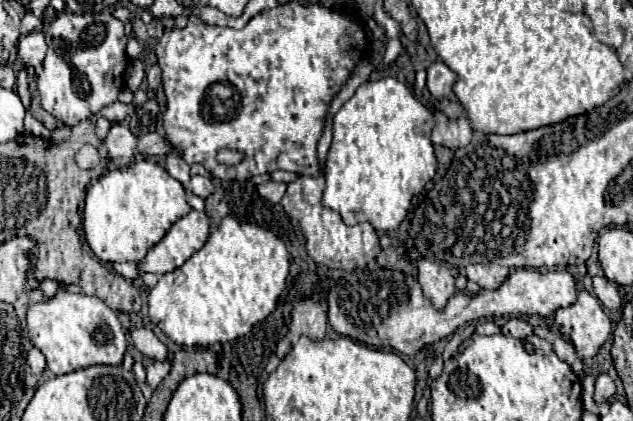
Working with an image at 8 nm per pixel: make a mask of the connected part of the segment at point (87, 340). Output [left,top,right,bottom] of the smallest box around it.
[28,290,128,374]

